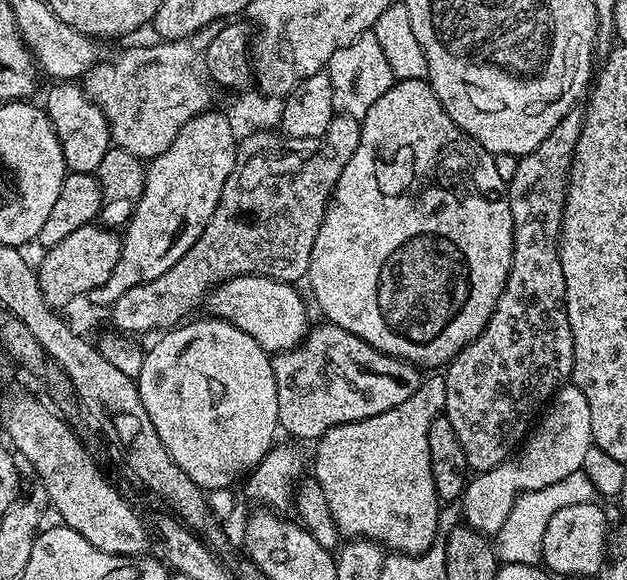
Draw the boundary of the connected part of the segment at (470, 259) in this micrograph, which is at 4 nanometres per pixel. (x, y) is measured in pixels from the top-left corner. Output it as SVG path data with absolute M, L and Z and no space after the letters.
M400 80L393 83L391 88L372 104L360 123L362 129L356 154L348 158L326 206L320 230L316 234L316 242L312 242L308 273L310 288L314 291L314 300L318 303L319 310L326 315L323 317L329 323L356 334L356 338L368 342L384 354L396 357L397 360L407 360L409 364L434 370L437 369L434 368L437 364L449 364L458 351L481 334L506 285L514 249L514 223L508 199L508 180L504 172L502 176L498 169L499 161L492 153L484 150L484 146L477 144L467 132L456 126L456 122L452 122L452 118L448 118L444 106L440 106L436 94L426 80Z

